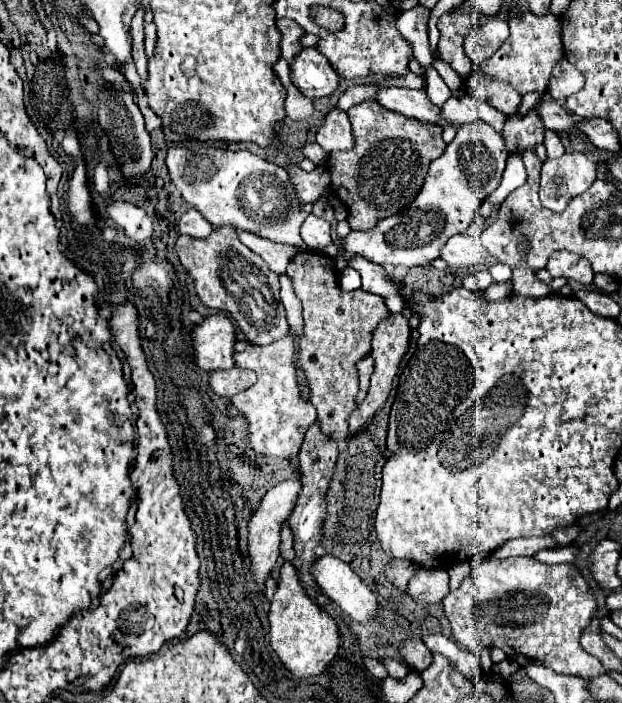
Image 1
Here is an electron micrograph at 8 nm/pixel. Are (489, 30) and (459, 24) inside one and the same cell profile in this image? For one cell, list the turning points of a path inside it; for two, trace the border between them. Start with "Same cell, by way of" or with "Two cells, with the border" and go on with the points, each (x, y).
Two cells, with the border (475, 67), (466, 55), (464, 41), (467, 34), (481, 21)

